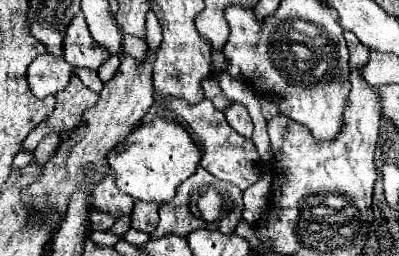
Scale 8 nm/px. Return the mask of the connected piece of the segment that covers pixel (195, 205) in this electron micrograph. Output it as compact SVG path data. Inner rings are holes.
M198 166L196 174L190 176L186 182L182 182L178 186L176 196L166 202L160 204L158 214L160 214L160 222L156 226L156 230L150 234L150 240L154 238L162 238L166 234L178 234L178 236L188 236L194 230L206 228L206 230L216 230L222 234L232 234L236 224L242 220L242 190L238 190L234 184L222 182L218 178L214 178L210 172L202 170L202 166ZM202 208L216 208L216 220L214 222L206 222L202 216Z

